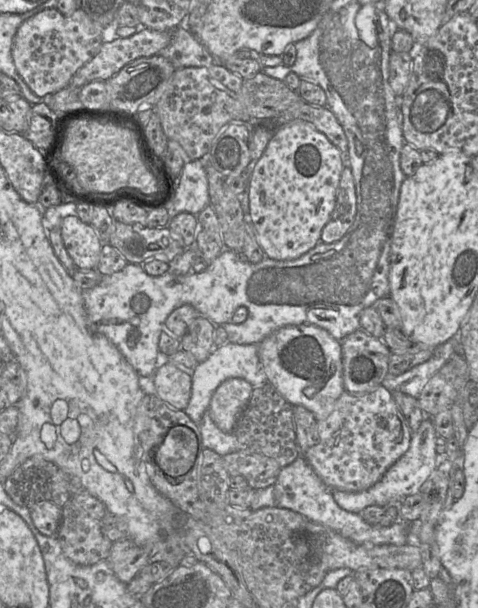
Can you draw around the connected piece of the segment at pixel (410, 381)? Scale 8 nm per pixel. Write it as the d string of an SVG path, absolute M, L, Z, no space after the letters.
M450 340L433 350L432 356L424 363L398 375L387 375L381 385L390 392L400 391L406 395L418 398L421 391L448 361L459 351L457 340Z

